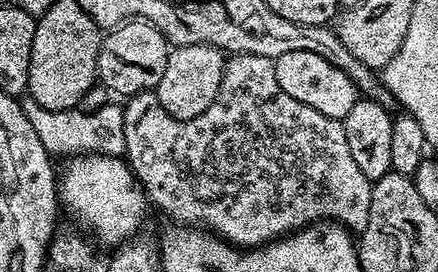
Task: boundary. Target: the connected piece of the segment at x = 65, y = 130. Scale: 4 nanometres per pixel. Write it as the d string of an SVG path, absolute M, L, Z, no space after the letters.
M26 95L21 100L21 108L27 114L27 122L31 122L35 134L39 134L39 142L43 142L50 157L72 158L82 154L121 156L124 153L123 114L125 110L120 103L110 102L94 112L83 112L80 107L67 110L43 110L43 106L35 102L35 98Z

